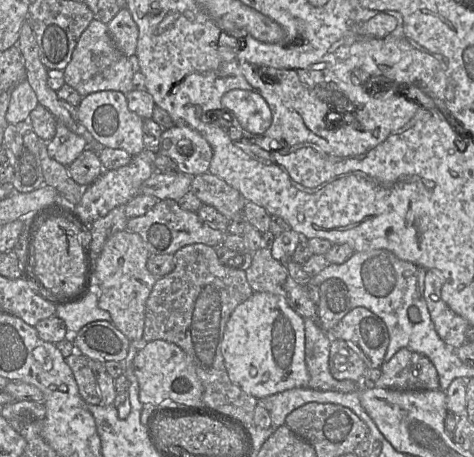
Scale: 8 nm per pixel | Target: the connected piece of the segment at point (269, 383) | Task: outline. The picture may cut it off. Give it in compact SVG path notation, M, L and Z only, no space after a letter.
M254 292L239 304L227 321L221 351L231 382L257 399L292 388L308 388L304 318L282 296Z

